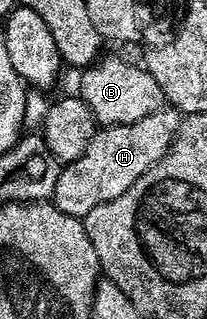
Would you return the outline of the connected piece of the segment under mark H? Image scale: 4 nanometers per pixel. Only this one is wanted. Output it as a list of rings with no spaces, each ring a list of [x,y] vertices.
[[[163,108],[136,120],[136,124],[102,126],[98,135],[88,144],[88,152],[80,160],[68,162],[62,166],[56,180],[56,192],[52,204],[73,218],[85,218],[96,204],[116,200],[148,172],[163,156],[170,151],[174,137],[182,129],[183,115],[173,108]]]

